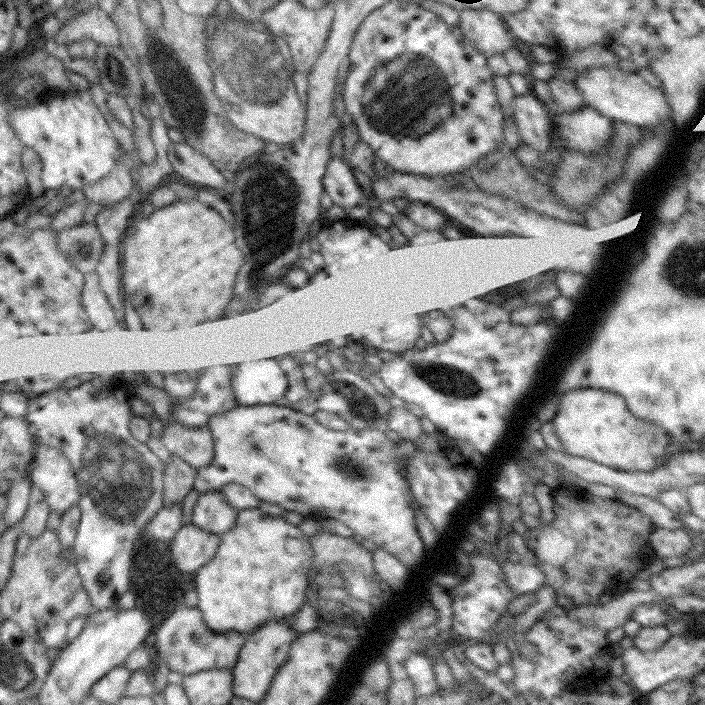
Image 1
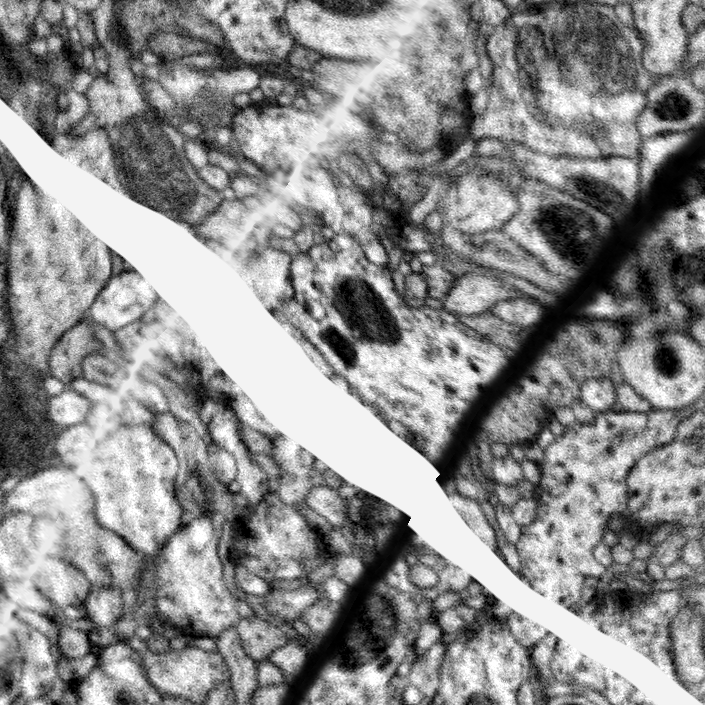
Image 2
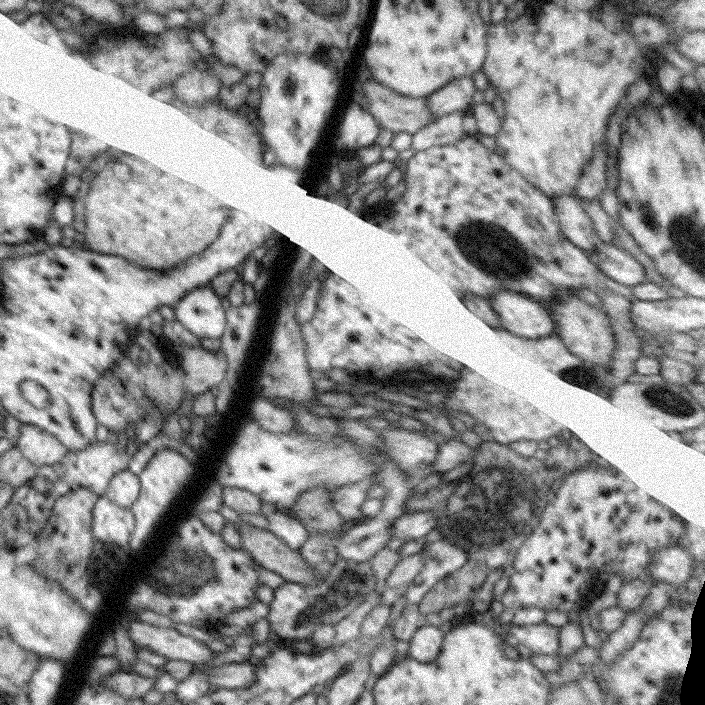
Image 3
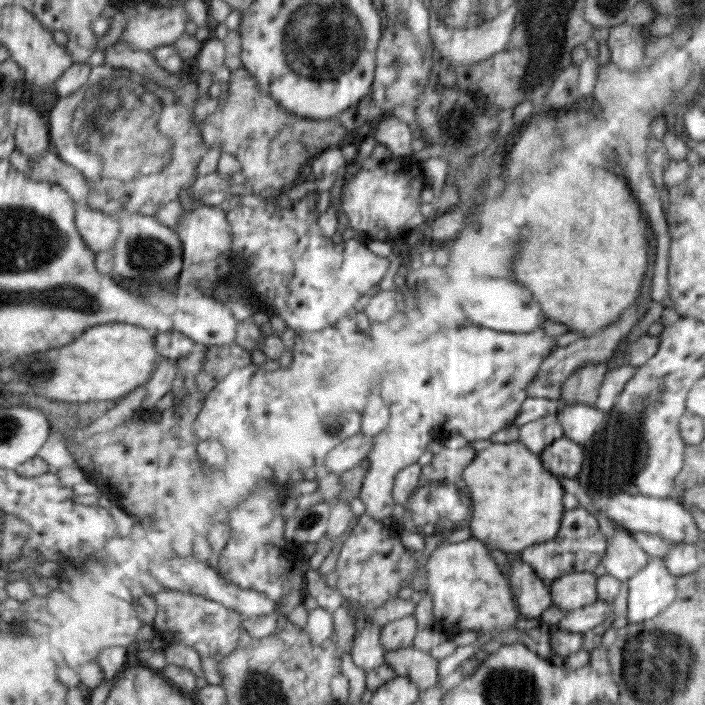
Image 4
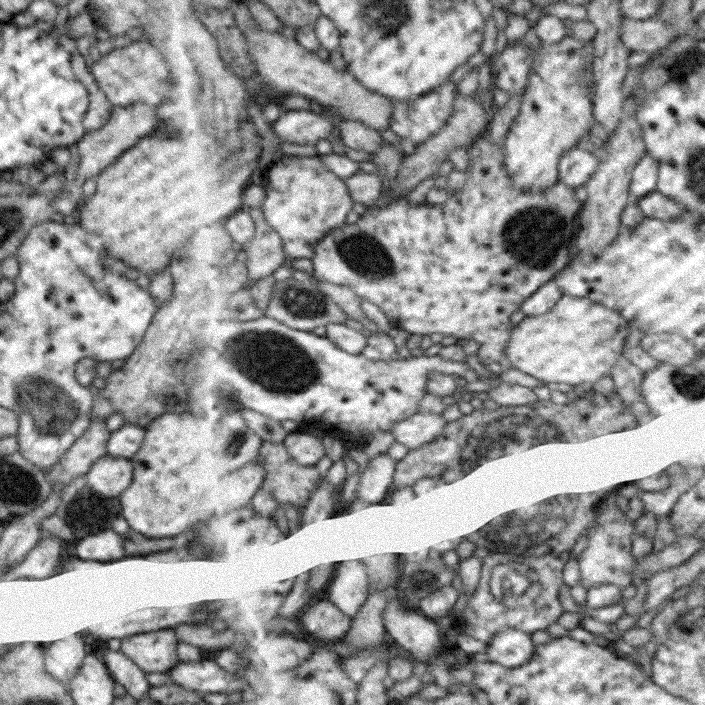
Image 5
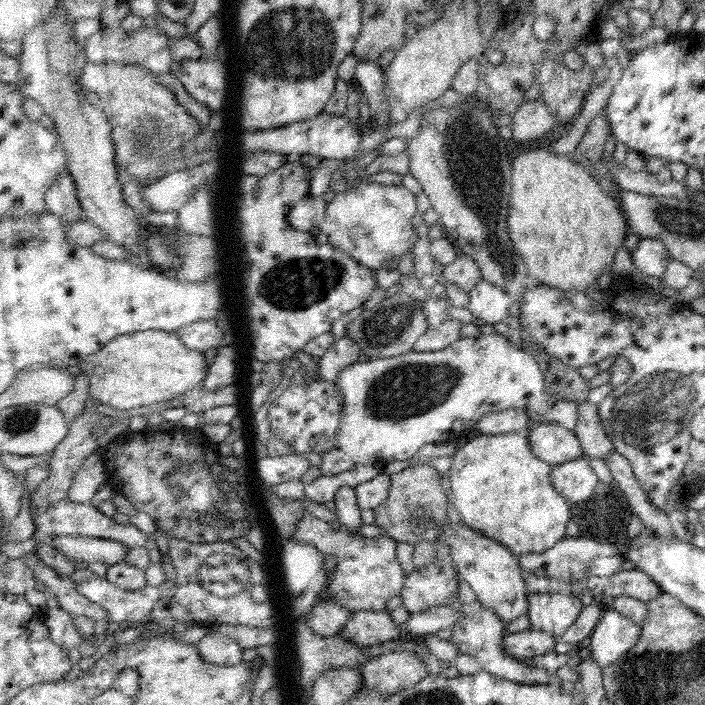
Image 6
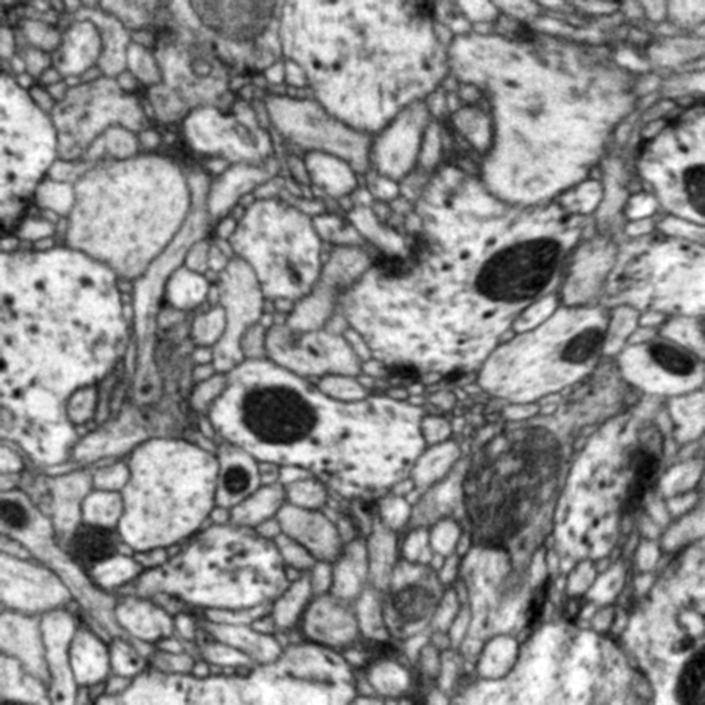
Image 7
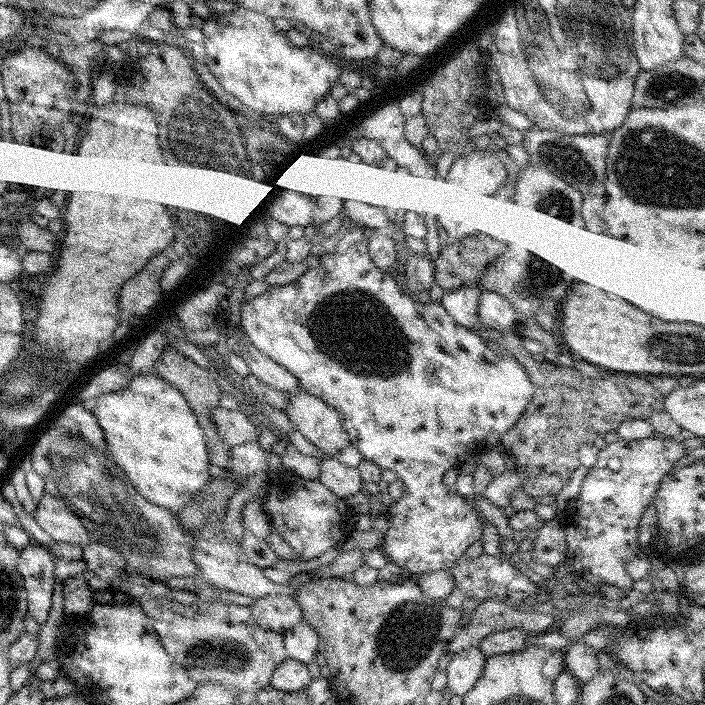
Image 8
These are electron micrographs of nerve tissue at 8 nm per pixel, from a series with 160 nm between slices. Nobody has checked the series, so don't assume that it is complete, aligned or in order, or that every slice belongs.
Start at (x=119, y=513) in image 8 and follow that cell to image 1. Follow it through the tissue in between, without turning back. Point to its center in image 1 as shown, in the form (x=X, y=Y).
(x=183, y=639)

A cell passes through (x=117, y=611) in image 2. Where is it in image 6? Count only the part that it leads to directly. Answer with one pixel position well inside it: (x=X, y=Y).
(x=493, y=573)

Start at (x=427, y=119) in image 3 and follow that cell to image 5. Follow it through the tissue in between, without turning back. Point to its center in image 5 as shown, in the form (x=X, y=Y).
(x=280, y=61)

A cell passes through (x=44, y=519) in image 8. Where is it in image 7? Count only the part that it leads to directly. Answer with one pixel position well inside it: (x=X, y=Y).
(x=141, y=617)

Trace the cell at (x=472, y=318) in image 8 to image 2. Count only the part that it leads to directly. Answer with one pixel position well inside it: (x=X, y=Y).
(x=474, y=291)

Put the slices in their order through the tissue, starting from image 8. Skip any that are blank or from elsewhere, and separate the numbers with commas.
8, 2, 4, 1, 6, 5, 7, 3

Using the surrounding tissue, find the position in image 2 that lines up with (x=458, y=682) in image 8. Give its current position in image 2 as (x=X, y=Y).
(x=428, y=671)

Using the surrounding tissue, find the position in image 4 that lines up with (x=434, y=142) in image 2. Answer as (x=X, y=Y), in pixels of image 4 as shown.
(x=257, y=202)

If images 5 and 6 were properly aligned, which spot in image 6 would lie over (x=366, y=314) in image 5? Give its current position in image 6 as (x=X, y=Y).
(x=303, y=341)

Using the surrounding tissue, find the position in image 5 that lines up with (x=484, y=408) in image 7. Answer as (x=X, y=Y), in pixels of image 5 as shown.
(x=493, y=383)

